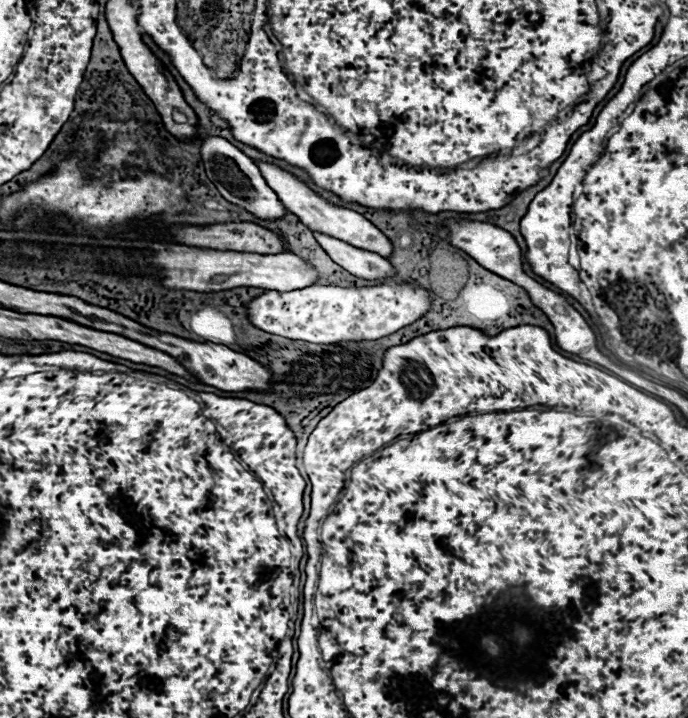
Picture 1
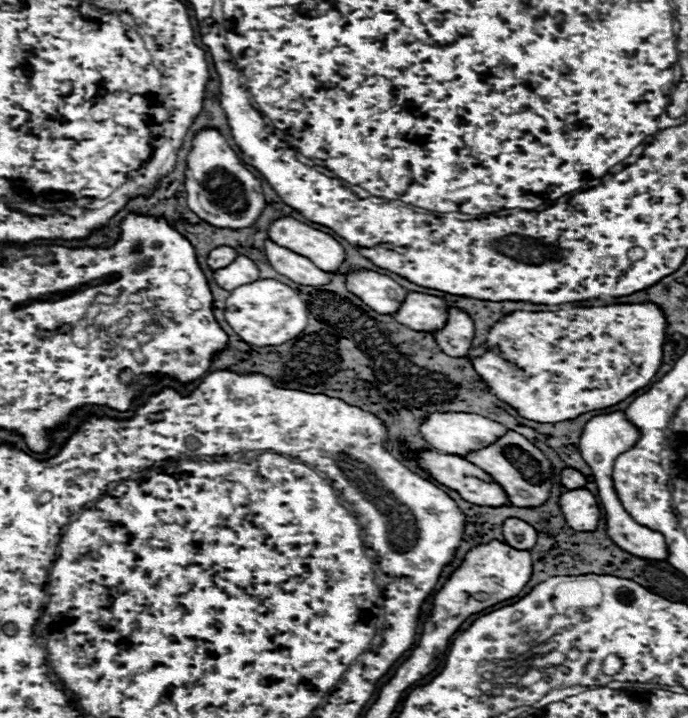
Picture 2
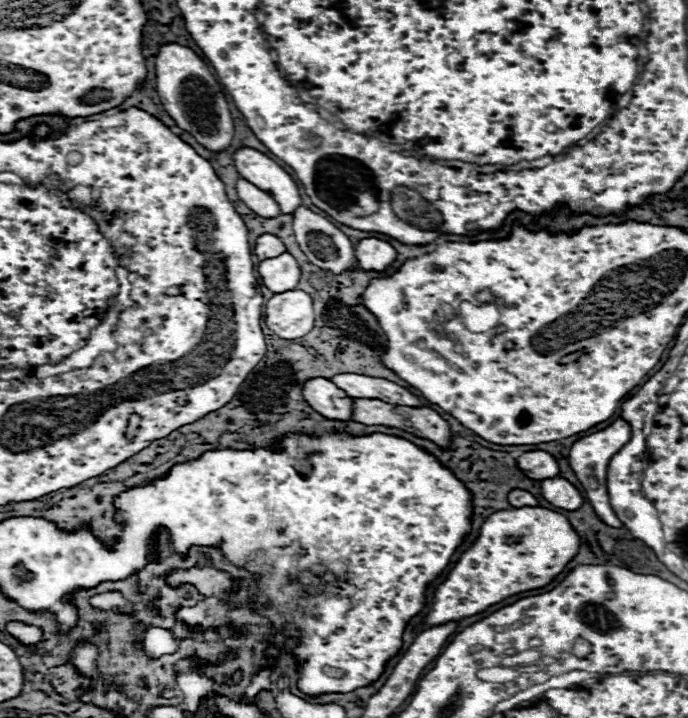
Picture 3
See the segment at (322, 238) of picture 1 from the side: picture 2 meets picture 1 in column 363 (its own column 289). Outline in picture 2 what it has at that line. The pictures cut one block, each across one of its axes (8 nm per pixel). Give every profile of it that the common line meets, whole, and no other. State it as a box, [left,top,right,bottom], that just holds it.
[264,238,328,284]

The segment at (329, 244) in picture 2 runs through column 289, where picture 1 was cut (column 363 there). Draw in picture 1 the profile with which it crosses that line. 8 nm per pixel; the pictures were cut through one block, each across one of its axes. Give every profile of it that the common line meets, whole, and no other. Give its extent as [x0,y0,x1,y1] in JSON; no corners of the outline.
[256,162,392,258]

